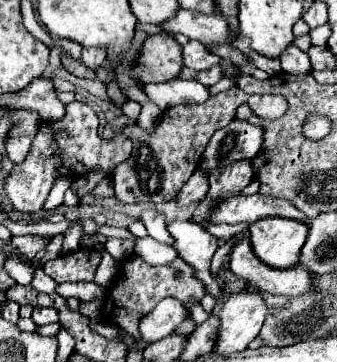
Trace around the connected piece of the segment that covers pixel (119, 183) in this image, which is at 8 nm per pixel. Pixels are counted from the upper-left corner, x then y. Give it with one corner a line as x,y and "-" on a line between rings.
238,86
220,92
212,98
208,98
204,104
180,104
174,108
168,108
162,114
162,120
158,128
152,134
142,132
134,122
122,128
122,134
132,140
132,162
122,162
116,166
112,174
112,184
116,198
126,204
140,204
140,202
166,202
176,198
180,188
188,182
192,172
200,164
200,156
212,138
212,134
228,126
236,118
236,108
240,104
248,104
258,116
262,118
280,118
288,110
288,102
282,96
264,94
264,96
250,96
242,92

